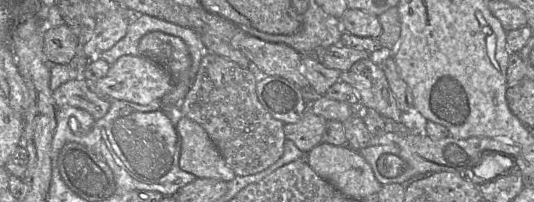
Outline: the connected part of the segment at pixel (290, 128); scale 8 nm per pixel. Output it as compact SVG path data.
M306 110L299 122L284 125L285 137L294 142L298 149L308 153L322 142L326 123L324 117Z

